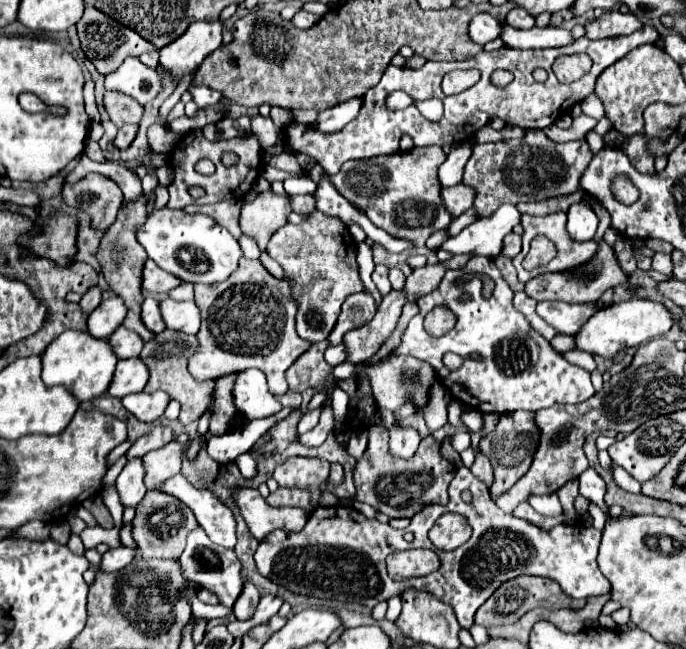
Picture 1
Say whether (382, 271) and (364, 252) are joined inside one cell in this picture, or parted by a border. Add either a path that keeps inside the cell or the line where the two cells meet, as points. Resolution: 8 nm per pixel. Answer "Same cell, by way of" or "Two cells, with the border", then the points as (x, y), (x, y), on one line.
Two cells, with the border (376, 265), (376, 268), (374, 268), (374, 272), (372, 272), (372, 282), (376, 284), (378, 292), (380, 292), (380, 294), (382, 294), (383, 297)

